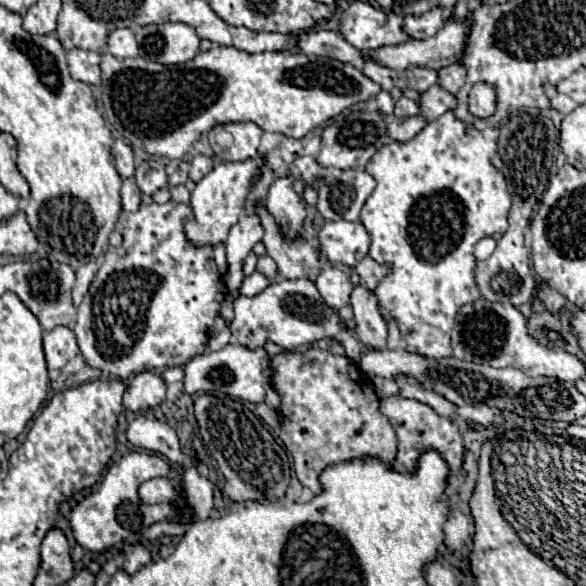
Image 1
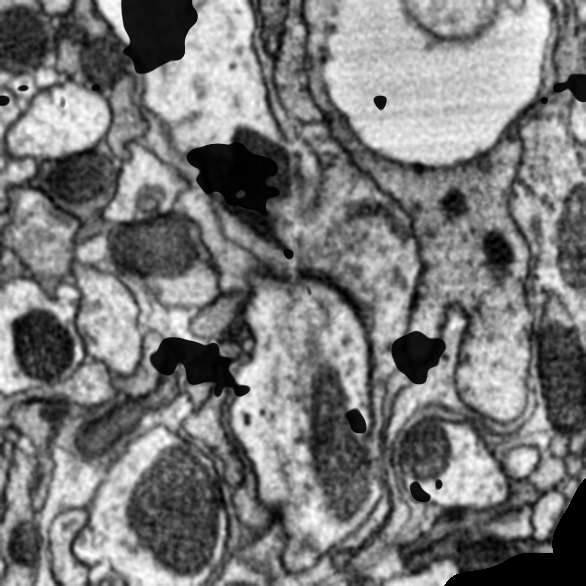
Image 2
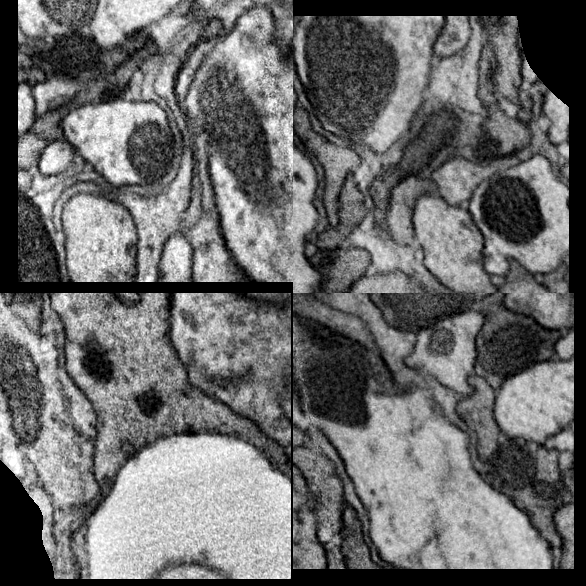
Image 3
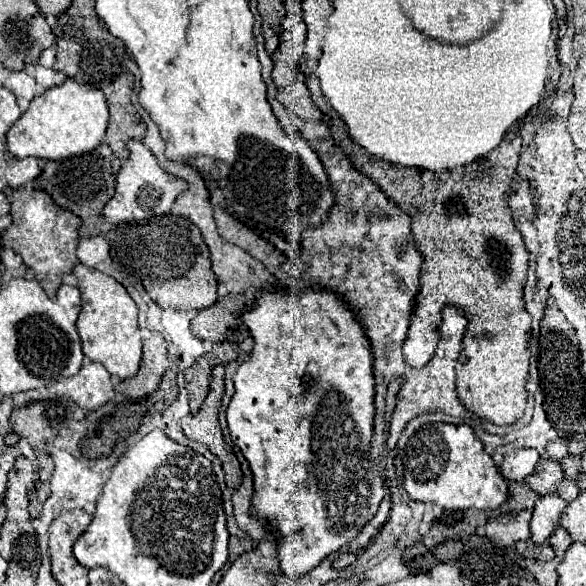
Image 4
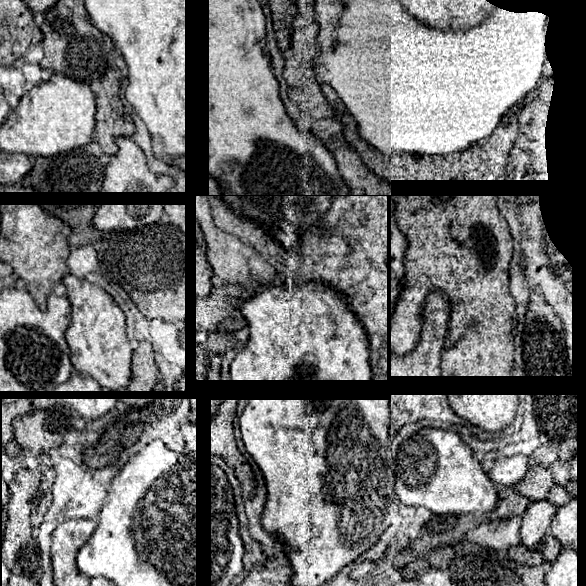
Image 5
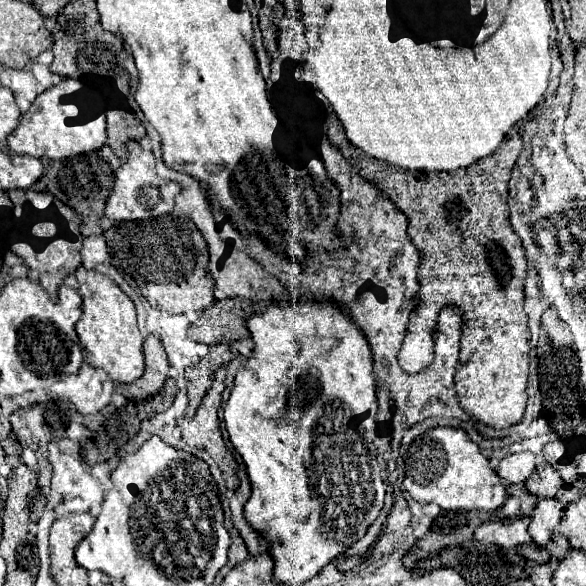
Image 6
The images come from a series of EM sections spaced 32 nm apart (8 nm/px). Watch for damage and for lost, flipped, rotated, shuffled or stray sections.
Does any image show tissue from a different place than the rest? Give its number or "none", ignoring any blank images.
1

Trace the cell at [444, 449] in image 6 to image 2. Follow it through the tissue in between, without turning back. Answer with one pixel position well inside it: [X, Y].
[448, 464]

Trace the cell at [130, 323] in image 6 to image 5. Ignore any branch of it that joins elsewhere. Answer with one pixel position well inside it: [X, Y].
[99, 347]

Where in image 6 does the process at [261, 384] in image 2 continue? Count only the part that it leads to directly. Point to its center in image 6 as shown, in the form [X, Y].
[303, 413]

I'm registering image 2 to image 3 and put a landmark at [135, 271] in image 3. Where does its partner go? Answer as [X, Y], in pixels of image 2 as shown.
[464, 336]

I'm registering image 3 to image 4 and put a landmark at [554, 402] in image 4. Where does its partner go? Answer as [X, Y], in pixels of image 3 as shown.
[34, 224]

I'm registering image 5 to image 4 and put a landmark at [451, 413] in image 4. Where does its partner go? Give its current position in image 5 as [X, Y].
[442, 417]

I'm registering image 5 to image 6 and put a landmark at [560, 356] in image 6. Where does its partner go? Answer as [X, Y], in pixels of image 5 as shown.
[546, 341]

